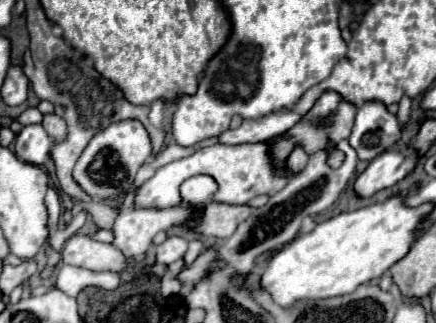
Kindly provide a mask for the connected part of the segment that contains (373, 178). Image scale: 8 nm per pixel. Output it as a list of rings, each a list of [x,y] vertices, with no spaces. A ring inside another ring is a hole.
[[[409,147],[403,151],[385,151],[377,155],[367,165],[367,169],[357,177],[353,185],[355,195],[361,199],[369,199],[377,191],[393,187],[415,167],[417,159],[417,153]]]

